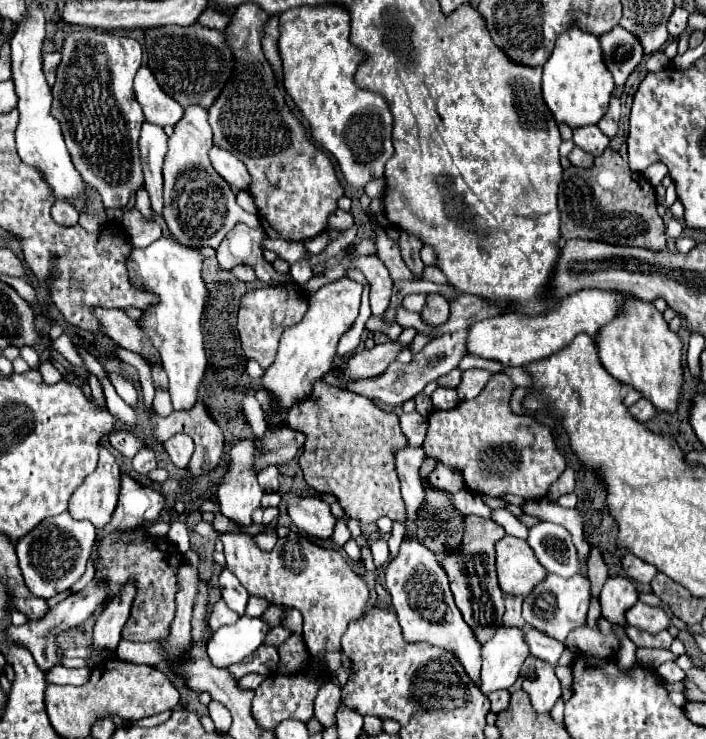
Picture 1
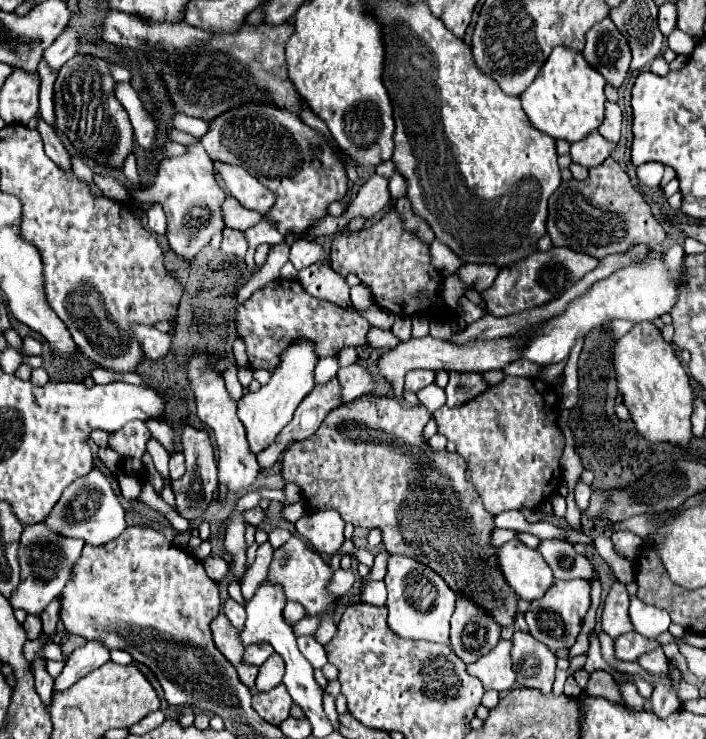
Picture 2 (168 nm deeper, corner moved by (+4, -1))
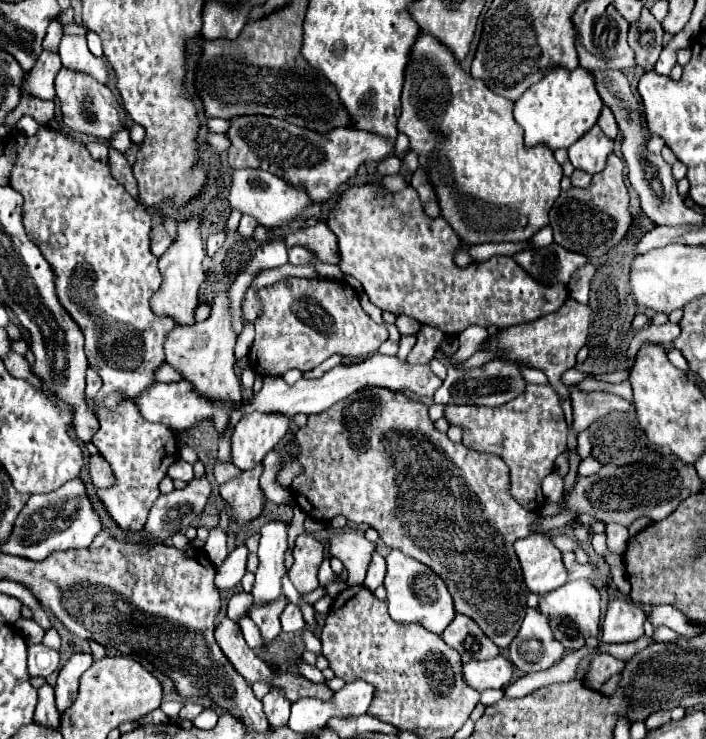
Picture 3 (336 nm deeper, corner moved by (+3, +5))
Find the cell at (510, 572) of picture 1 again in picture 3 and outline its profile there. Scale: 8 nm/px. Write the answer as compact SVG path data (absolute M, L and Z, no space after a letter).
M530 534L514 542L516 556L522 566L524 582L534 594L548 594L566 582L562 554L546 534Z

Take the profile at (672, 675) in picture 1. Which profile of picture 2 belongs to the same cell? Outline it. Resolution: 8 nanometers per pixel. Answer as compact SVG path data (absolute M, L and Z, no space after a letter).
M669 676L659 678L649 702L651 702L651 712L657 718L663 718L663 720L669 718L673 712L677 712L681 708L681 702L679 702L675 686L673 686L673 680Z

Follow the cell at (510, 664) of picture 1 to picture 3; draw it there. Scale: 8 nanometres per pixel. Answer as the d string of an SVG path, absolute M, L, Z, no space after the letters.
M502 654L482 662L468 662L464 664L464 678L480 692L486 688L506 688L512 680L512 664Z

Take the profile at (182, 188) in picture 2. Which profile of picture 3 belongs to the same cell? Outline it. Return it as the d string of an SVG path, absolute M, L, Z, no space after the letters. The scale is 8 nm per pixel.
M194 214L186 220L178 220L176 240L172 246L160 256L158 268L162 272L162 288L152 296L152 310L156 314L170 314L178 326L194 324L194 308L198 304L198 288L204 280L202 260L206 256L204 238L202 238L202 214Z

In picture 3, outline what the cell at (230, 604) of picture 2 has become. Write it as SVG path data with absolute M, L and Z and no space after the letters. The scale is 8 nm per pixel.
M242 616L240 620L238 620L238 626L240 626L240 630L242 630L242 634L244 634L244 640L246 640L246 644L250 646L250 648L260 648L262 646L262 638L260 638L260 630L258 630L258 626L250 620L250 616Z

